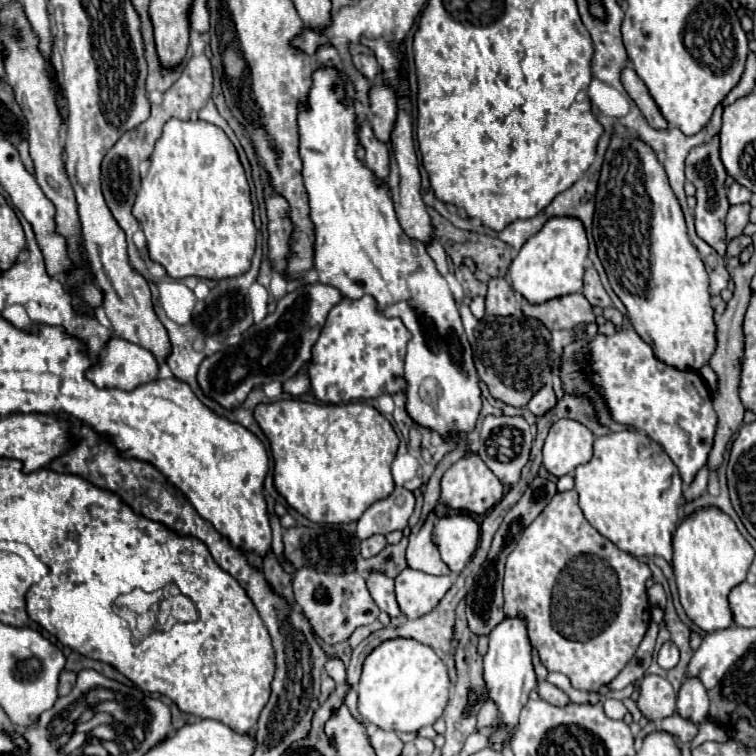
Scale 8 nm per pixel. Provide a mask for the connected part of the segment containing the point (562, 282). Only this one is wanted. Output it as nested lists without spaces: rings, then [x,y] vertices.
[[[553,217],[545,223],[545,227],[533,235],[513,259],[509,267],[511,287],[521,297],[525,297],[533,305],[541,305],[545,301],[579,293],[583,289],[583,271],[587,259],[587,237],[579,219],[561,219]]]

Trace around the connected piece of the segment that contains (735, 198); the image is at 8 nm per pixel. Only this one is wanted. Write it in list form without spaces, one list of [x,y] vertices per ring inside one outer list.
[[[733,183],[729,187],[729,191],[727,191],[727,197],[729,197],[729,203],[731,205],[741,205],[741,203],[749,203],[751,191],[745,189],[745,187],[741,187],[739,183]]]

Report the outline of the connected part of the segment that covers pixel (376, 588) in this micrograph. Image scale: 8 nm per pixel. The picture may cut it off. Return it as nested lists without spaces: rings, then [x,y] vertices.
[[[367,571],[365,575],[365,581],[367,581],[367,587],[369,587],[369,593],[373,597],[373,601],[377,603],[377,607],[385,613],[389,613],[391,617],[399,617],[401,611],[397,607],[397,601],[395,601],[395,591],[393,591],[393,579],[387,577],[385,573],[381,571]]]

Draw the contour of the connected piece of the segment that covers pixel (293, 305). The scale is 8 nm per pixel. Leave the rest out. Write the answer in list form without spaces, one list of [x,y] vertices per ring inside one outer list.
[[[311,283],[303,289],[295,289],[277,301],[273,313],[269,313],[261,323],[251,325],[241,343],[235,347],[225,347],[203,359],[197,383],[201,391],[217,401],[225,409],[237,409],[247,399],[255,387],[263,387],[277,379],[279,383],[291,379],[299,369],[303,369],[311,359],[311,347],[319,337],[319,331],[325,323],[325,315],[333,303],[341,301],[341,291],[331,285]]]

